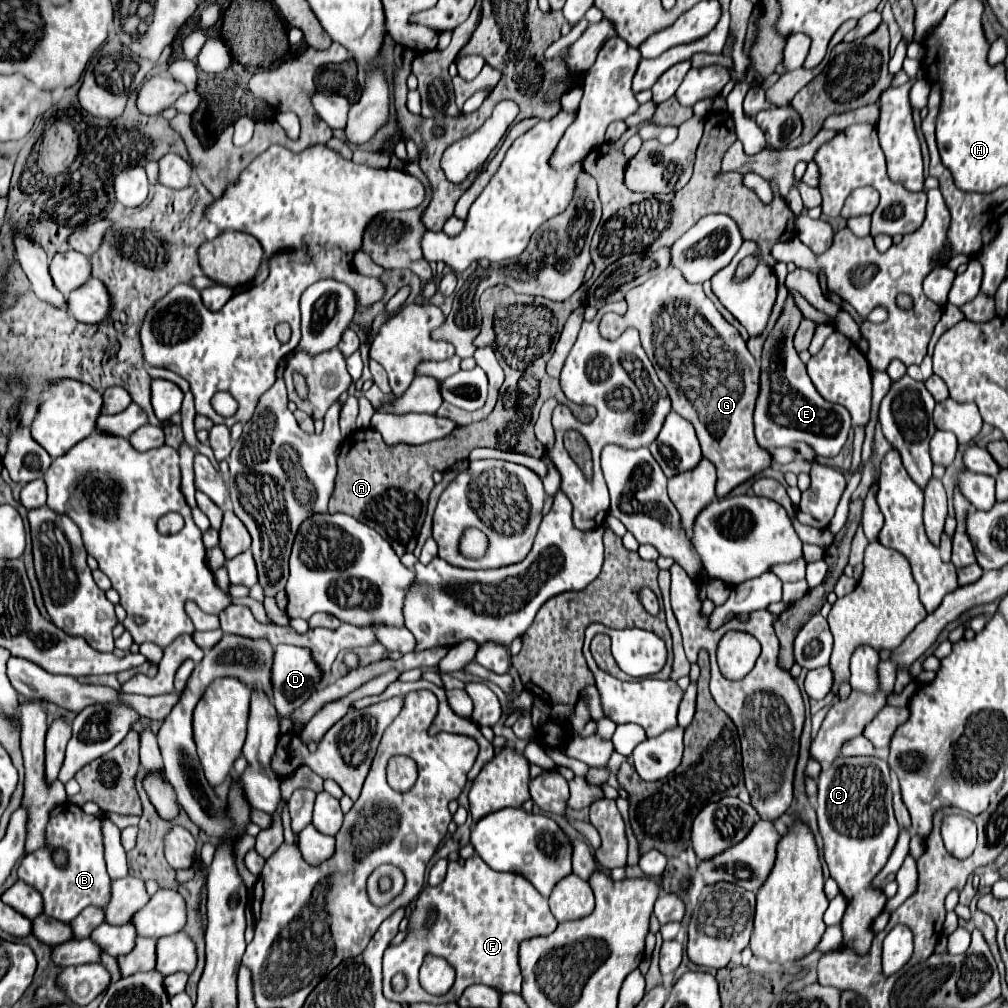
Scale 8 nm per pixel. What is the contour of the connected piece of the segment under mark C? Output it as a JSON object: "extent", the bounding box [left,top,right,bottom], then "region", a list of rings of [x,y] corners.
{"extent":[816,757,900,955],"region":[[[838,757],[834,765],[820,773],[816,813],[824,841],[824,861],[848,901],[842,919],[842,945],[866,955],[874,941],[872,923],[888,900],[882,890],[872,887],[872,881],[886,865],[900,833],[892,811],[888,763],[878,757]]]}

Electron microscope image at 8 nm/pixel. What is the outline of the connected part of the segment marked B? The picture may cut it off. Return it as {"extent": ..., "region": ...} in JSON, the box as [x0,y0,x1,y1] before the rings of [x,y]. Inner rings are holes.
{"extent":[18,803,110,923],"region":[[[72,803],[58,805],[50,813],[46,837],[50,845],[58,845],[68,851],[66,869],[58,869],[52,863],[48,849],[38,849],[36,853],[22,857],[18,865],[18,877],[42,893],[46,915],[56,921],[70,923],[88,905],[104,909],[110,901],[110,877],[106,873],[104,863],[104,843],[102,843],[104,839],[100,817],[86,815],[78,805]]]}

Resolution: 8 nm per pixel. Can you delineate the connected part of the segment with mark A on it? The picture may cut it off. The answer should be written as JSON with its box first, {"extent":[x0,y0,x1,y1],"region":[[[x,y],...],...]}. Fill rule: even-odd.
{"extent":[330,399,522,557],"region":[[[510,399],[498,405],[498,409],[494,409],[486,419],[466,427],[458,427],[448,437],[424,445],[398,443],[390,447],[382,441],[382,435],[372,427],[354,431],[344,439],[338,455],[338,477],[336,489],[330,499],[330,513],[346,513],[370,525],[374,531],[386,537],[386,541],[390,541],[398,557],[402,557],[408,551],[412,553],[426,517],[428,495],[434,487],[432,473],[446,471],[454,463],[468,459],[472,451],[470,445],[474,445],[474,449],[498,447],[498,437],[506,429],[512,429],[518,415],[522,415],[516,401],[518,399]]]}

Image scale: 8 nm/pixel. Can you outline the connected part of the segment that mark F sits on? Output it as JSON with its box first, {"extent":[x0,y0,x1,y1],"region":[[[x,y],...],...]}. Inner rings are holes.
{"extent":[384,855,558,1003],"region":[[[478,855],[464,863],[450,861],[446,879],[438,887],[426,887],[420,893],[416,909],[410,913],[410,933],[398,945],[384,951],[384,997],[400,1003],[450,1003],[458,1001],[466,987],[482,983],[500,993],[520,993],[522,975],[518,969],[518,943],[538,935],[550,935],[558,921],[548,909],[548,901],[536,901],[536,889],[530,881],[516,873],[498,873],[490,869]],[[430,915],[432,923],[428,925]],[[426,953],[444,957],[456,969],[456,983],[446,995],[428,995],[418,983],[418,969]],[[402,971],[408,987],[402,993],[390,989],[390,979]]]}

